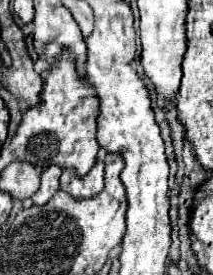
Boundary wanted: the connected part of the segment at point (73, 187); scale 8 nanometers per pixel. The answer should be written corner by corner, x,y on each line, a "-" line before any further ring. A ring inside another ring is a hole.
97,159
97,163
91,167
91,171
83,177
79,177
73,169
67,169
61,175
61,189
65,189
69,195
73,195
77,199
93,197
103,191
103,173
105,173
103,159

